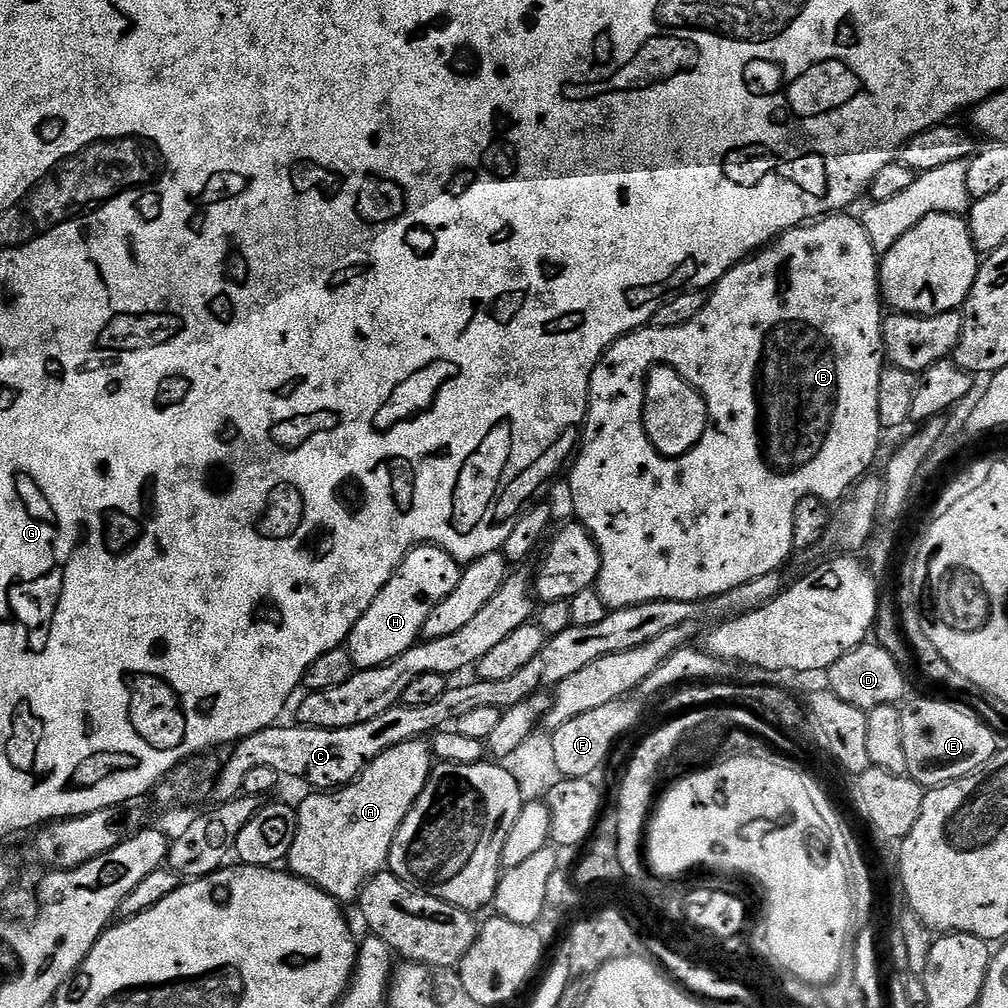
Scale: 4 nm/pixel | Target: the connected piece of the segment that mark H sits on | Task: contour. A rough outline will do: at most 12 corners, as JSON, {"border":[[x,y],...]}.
{"border":[[412,549],[346,647],[382,668],[421,639],[458,586],[461,561]]}

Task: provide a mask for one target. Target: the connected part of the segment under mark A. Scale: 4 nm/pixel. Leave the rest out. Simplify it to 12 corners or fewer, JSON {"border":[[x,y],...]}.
{"border":[[427,739],[298,804],[287,871],[341,905],[385,871]]}

